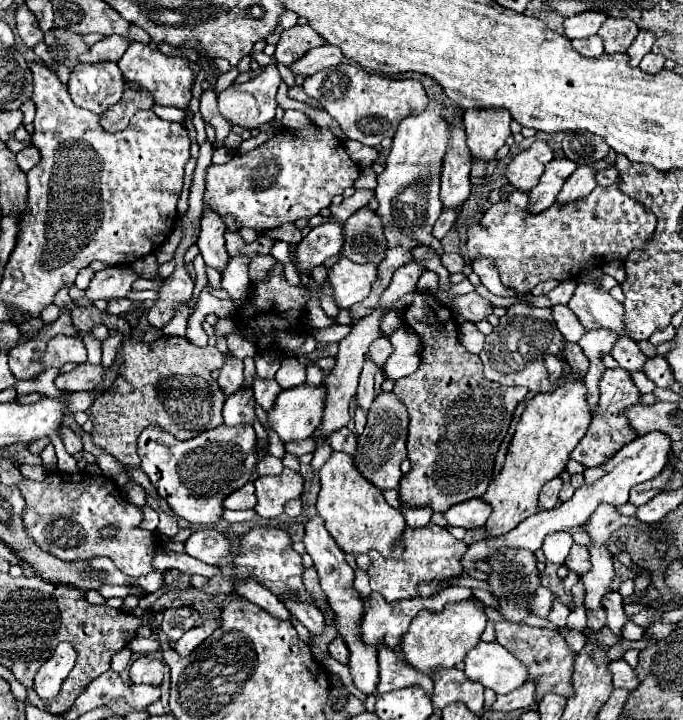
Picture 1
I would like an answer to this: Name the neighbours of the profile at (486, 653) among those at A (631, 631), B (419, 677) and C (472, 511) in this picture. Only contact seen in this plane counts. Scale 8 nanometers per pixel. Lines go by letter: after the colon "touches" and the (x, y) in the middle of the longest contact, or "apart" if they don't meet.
A: apart
B: apart
C: apart

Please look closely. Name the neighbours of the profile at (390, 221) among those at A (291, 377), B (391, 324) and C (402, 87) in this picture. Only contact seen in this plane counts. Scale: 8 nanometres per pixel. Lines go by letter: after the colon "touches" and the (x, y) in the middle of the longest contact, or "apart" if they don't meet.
A: apart
B: apart
C: touches (410, 114)

